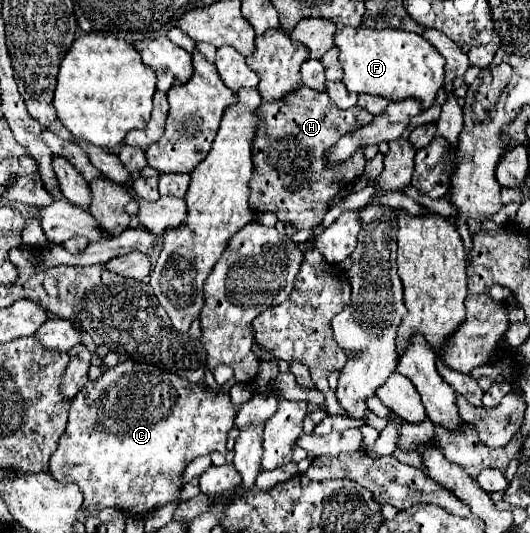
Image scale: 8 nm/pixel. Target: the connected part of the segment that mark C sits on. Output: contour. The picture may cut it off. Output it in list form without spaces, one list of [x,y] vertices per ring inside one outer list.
[[[127,359],[117,367],[103,371],[99,379],[87,381],[73,399],[67,431],[59,439],[57,451],[51,455],[49,471],[59,483],[79,485],[85,497],[83,505],[93,517],[105,507],[143,517],[153,511],[153,507],[157,509],[179,499],[183,489],[181,475],[195,457],[213,451],[227,455],[227,433],[235,427],[235,417],[237,405],[231,403],[227,391],[213,391],[159,367]]]

